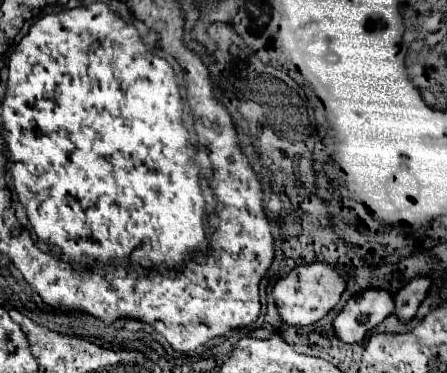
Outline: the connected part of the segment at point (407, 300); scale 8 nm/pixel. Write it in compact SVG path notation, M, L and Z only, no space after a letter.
M423 276L423 278L415 278L415 280L407 282L395 294L395 316L399 318L399 322L409 322L415 316L429 286L431 286L431 280Z

